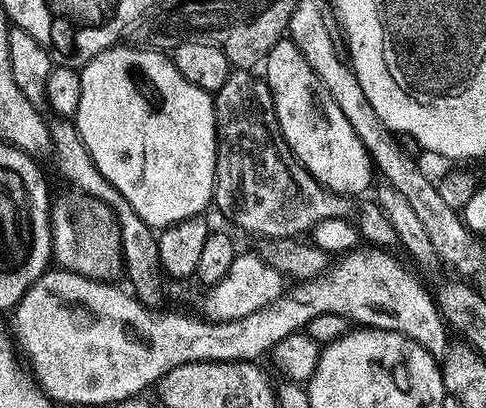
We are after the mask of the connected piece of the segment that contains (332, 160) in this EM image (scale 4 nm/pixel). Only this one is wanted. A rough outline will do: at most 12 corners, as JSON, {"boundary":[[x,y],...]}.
{"boundary":[[296,43],[268,51],[280,131],[326,189],[376,177],[336,99]]}

